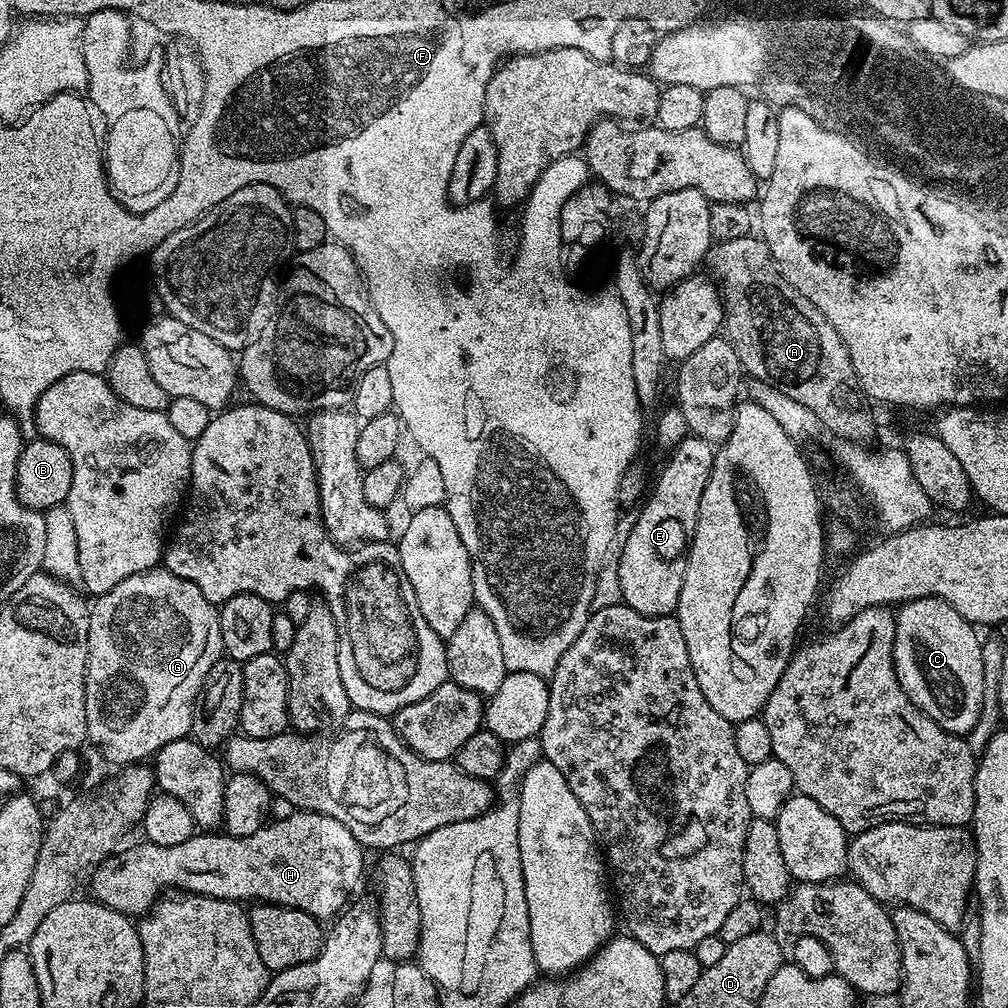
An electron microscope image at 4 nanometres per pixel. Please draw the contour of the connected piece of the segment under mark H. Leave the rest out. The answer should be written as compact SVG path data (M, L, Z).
M292 810L289 813L289 816L284 816L273 824L265 823L249 836L194 834L186 842L178 842L178 846L139 842L140 844L126 849L125 852L117 851L101 864L95 865L91 873L91 895L107 908L118 910L129 918L147 916L165 893L179 890L184 894L213 896L219 900L281 904L287 908L302 910L321 922L331 921L343 913L350 900L348 895L355 890L356 883L364 872L365 849L354 838L354 834L350 834L350 830L346 830L346 826L338 822L338 818L303 810Z

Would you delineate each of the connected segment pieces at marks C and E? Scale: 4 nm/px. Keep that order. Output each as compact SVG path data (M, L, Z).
M935 596L907 601L895 613L895 618L896 641L892 660L896 664L896 677L902 690L929 718L938 722L942 730L952 732L955 736L969 733L979 722L980 711L983 710L982 640L976 637L977 629L966 618L962 618L958 610Z
M689 434L667 458L668 465L661 470L656 485L651 485L642 504L644 509L637 514L616 564L623 603L643 616L671 616L676 611L686 574L688 548L698 522L698 506L706 482L710 482L716 452L713 444Z

